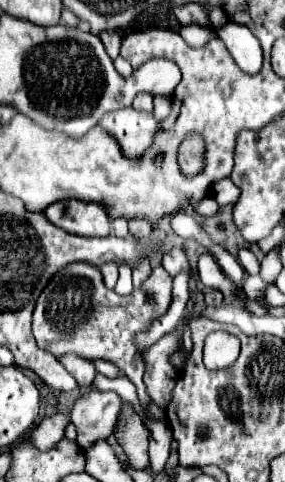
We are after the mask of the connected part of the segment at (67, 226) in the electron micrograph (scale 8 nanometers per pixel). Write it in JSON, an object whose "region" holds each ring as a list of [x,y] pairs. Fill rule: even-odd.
{"region":[[[65,199],[49,205],[45,217],[67,233],[81,237],[107,237],[111,233],[111,221],[107,211],[97,203]]]}

